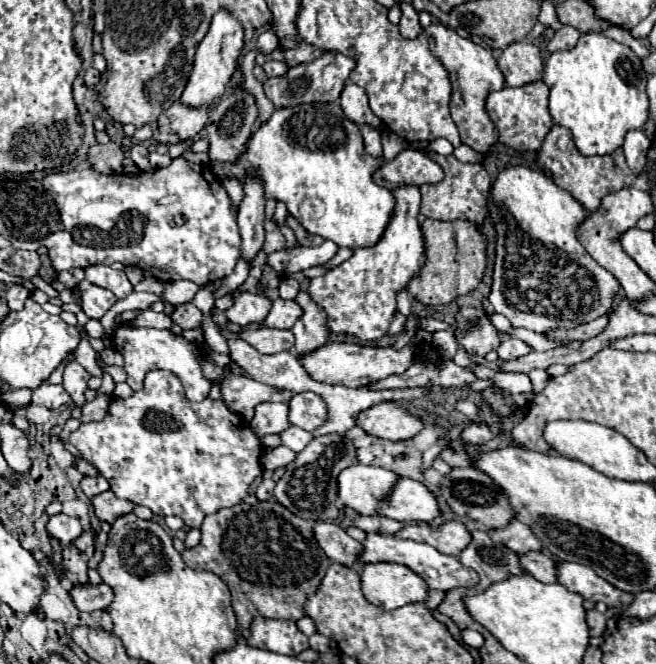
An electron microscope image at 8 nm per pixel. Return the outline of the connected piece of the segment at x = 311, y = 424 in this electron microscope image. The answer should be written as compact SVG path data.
M303 391L293 395L289 401L289 423L297 425L305 431L315 431L327 421L327 405L319 399L319 395L311 391Z

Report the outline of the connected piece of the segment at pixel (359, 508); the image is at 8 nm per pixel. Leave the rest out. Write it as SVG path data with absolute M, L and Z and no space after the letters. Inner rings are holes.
M361 463L351 465L351 467L343 469L339 479L337 479L339 481L339 501L345 507L351 507L359 515L377 515L379 513L379 505L387 499L387 495L391 495L397 479L399 479L399 475L389 471L389 469L361 465Z

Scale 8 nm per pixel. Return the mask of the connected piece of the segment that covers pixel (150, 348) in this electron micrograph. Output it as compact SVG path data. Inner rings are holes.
M119 325L113 333L113 347L123 355L125 361L125 371L127 371L127 383L133 391L139 391L143 387L143 379L147 375L147 371L151 369L169 369L171 373L175 373L183 387L185 387L185 395L189 401L203 401L209 395L211 389L211 381L203 375L203 369L199 365L199 357L203 357L201 349L197 343L193 343L193 353L191 345L185 337L177 337L173 331L169 329L149 329L149 327L133 327L133 325Z

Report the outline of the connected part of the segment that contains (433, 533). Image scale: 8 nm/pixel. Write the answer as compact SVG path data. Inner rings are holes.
M447 521L439 527L429 525L405 525L395 537L423 541L433 545L437 551L445 555L459 555L471 541L471 533L459 521Z

